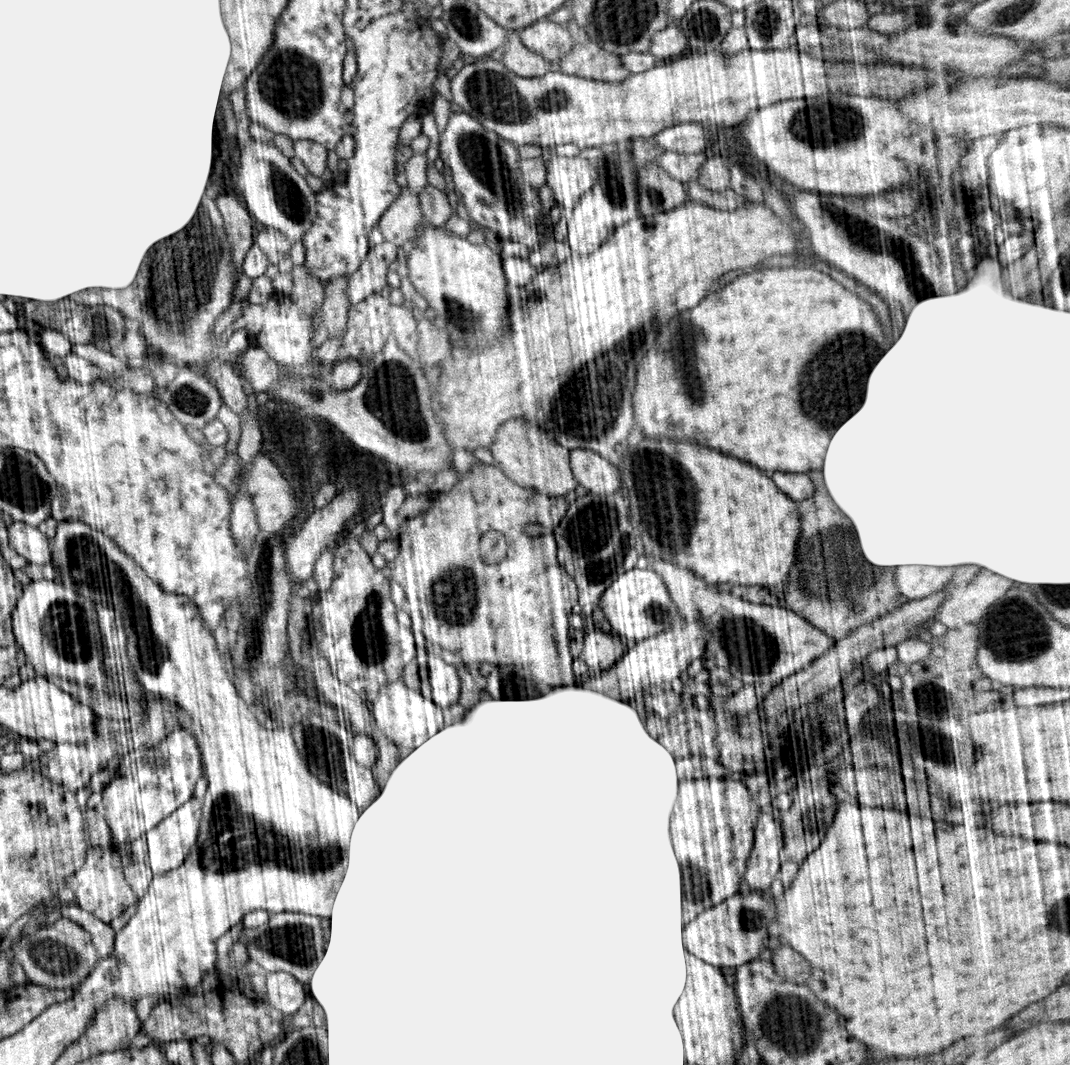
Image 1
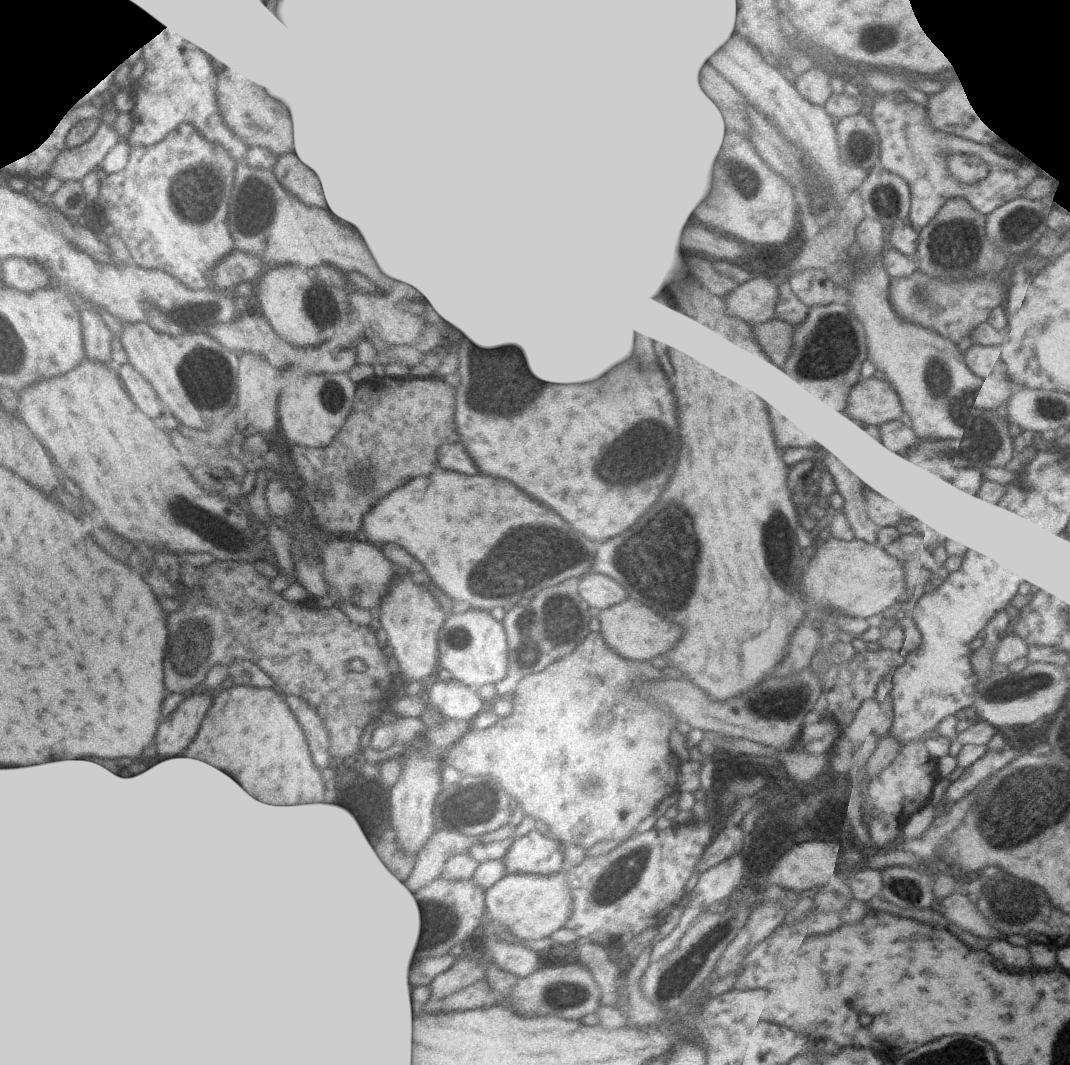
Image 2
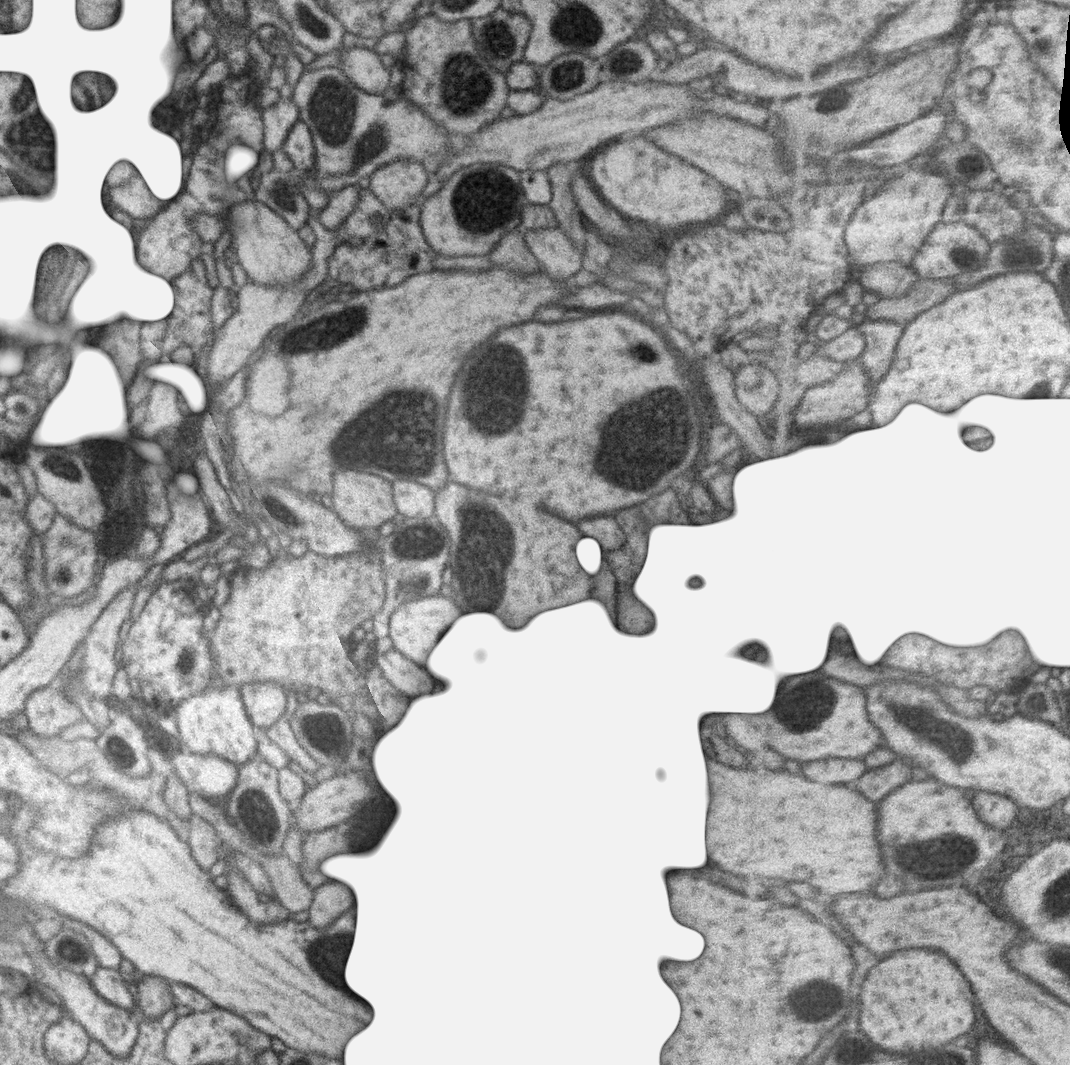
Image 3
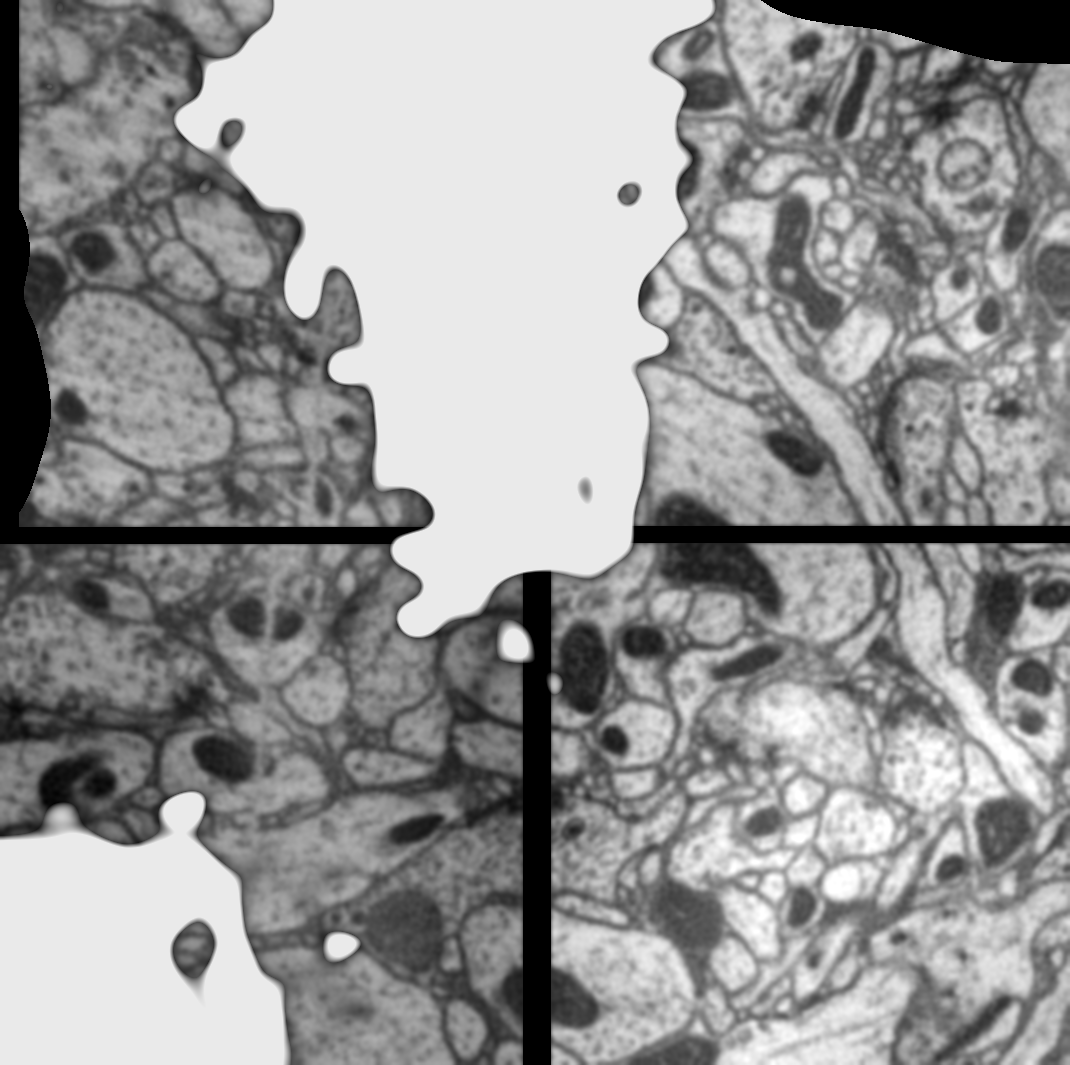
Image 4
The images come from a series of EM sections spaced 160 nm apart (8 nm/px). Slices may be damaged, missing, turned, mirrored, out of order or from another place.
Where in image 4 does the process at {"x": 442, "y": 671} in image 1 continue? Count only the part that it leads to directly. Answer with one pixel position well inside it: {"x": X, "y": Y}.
{"x": 802, "y": 795}

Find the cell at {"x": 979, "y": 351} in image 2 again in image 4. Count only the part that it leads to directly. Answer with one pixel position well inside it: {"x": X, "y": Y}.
{"x": 774, "y": 171}

